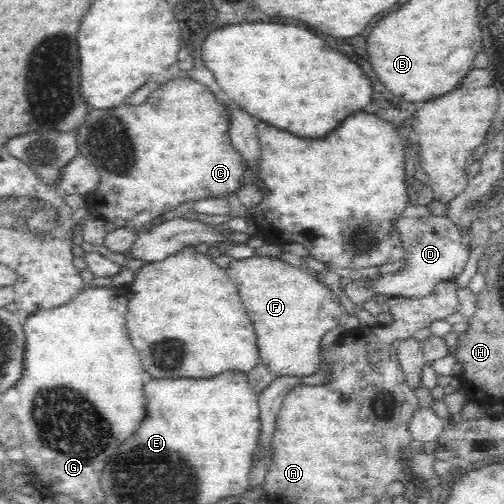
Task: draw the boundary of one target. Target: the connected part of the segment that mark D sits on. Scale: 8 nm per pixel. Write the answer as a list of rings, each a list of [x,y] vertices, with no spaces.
[[[433,216],[428,218],[403,217],[397,223],[404,250],[407,254],[406,266],[397,273],[383,277],[380,281],[371,280],[369,289],[373,296],[404,298],[424,298],[432,290],[435,282],[454,281],[466,268],[470,254],[471,235],[462,237],[455,223],[448,218]]]

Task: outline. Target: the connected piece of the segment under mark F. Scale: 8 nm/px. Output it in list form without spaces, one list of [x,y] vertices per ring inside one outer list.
[[[254,255],[230,260],[226,275],[238,288],[249,319],[254,322],[260,364],[274,377],[306,377],[320,370],[320,341],[339,324],[344,307],[336,293],[310,273],[278,257]]]

